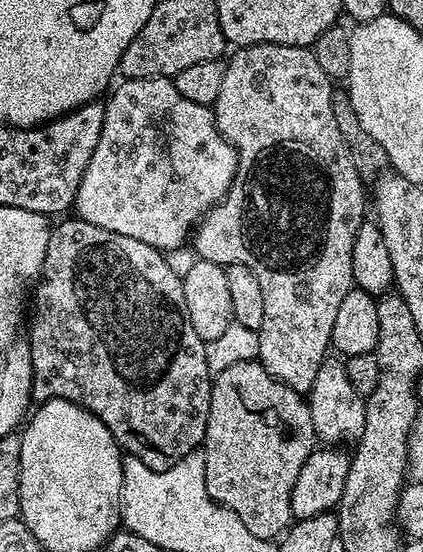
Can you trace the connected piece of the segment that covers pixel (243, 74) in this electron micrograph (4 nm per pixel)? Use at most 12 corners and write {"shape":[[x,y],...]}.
{"shape":[[260,43],[211,106],[237,151],[202,259],[263,289],[257,359],[307,393],[367,191],[313,50]]}

